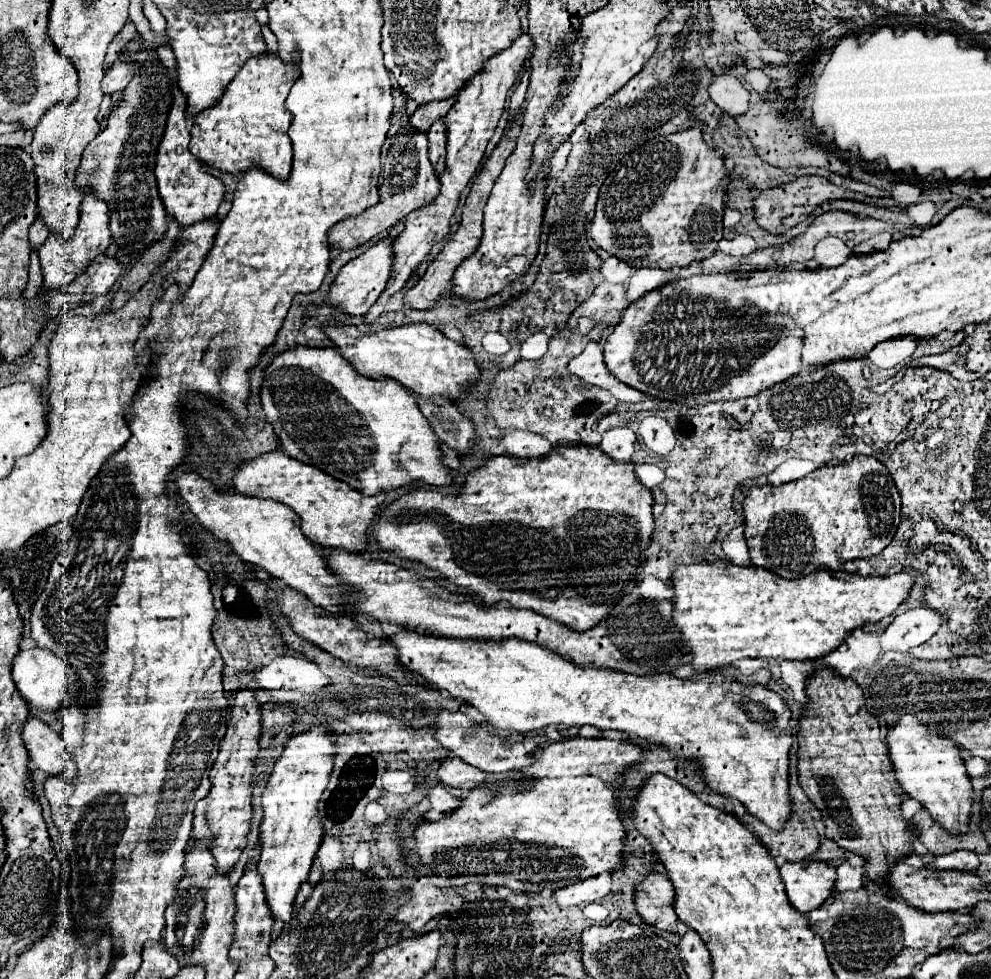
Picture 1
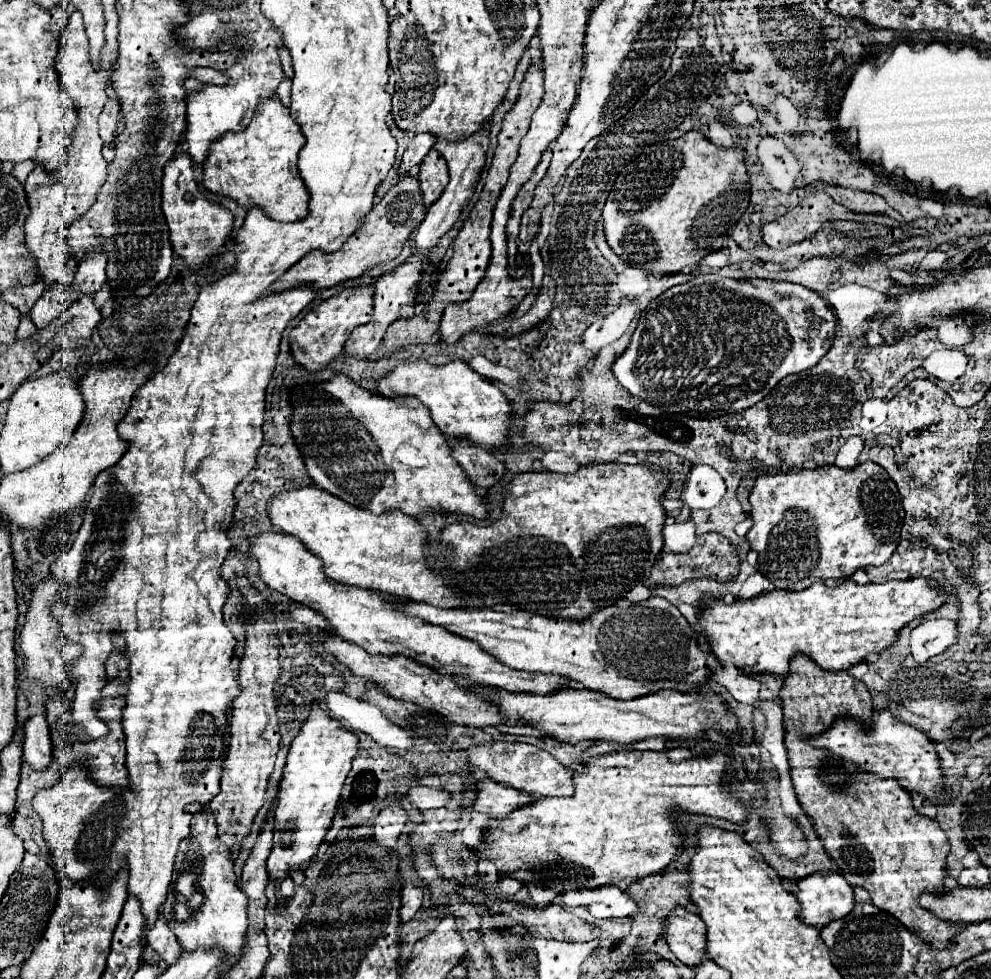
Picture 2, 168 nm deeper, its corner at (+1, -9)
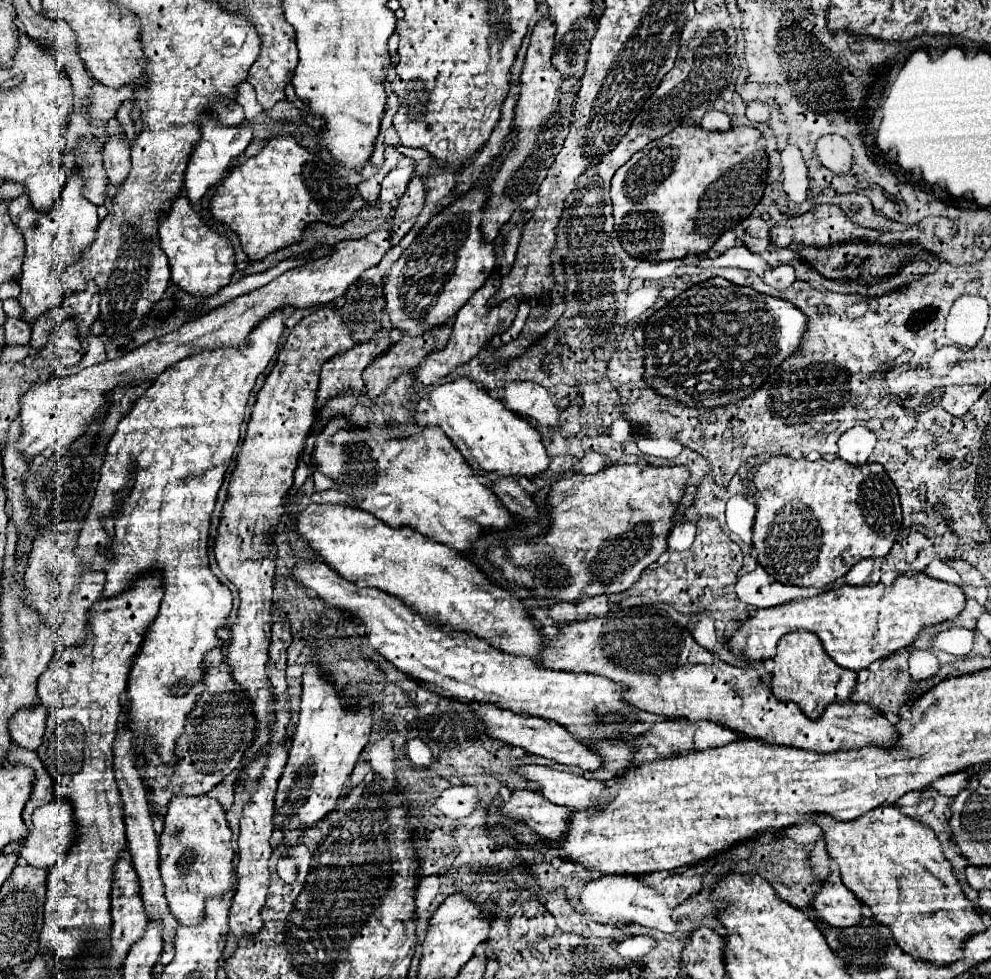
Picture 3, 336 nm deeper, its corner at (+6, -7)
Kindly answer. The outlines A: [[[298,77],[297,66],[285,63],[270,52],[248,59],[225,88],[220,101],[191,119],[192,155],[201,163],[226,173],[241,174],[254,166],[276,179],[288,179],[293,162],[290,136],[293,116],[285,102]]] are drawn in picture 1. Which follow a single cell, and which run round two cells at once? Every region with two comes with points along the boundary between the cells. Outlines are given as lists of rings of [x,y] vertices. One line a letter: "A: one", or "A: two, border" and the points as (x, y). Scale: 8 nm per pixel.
A: one

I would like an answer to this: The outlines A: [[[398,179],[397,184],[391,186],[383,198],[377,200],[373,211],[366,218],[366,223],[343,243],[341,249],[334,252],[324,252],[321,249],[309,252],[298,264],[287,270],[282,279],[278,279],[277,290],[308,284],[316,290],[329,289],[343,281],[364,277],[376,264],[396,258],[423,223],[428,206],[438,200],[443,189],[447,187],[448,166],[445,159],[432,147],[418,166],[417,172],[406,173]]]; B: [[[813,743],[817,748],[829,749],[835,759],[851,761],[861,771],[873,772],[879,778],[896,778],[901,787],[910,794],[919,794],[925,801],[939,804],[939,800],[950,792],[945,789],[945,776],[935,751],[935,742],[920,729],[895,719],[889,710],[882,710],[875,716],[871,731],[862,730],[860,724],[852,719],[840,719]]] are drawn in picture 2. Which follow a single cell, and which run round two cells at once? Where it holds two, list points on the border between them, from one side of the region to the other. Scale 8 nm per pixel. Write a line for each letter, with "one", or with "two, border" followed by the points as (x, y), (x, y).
A: two, border (417, 172), (419, 187), (422, 191), (422, 200), (427, 207)
B: one

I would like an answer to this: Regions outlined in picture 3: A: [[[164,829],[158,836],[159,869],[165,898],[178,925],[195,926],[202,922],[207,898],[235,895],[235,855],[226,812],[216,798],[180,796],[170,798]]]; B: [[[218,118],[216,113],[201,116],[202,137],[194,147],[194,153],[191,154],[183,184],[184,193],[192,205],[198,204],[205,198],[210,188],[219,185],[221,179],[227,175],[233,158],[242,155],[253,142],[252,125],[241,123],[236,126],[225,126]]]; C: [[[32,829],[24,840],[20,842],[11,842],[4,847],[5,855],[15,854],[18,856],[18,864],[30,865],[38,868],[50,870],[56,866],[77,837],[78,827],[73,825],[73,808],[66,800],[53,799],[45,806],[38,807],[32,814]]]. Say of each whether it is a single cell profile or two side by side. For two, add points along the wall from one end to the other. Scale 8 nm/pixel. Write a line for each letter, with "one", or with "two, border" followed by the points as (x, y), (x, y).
A: one
B: one
C: one

